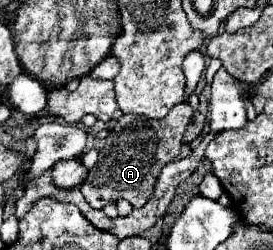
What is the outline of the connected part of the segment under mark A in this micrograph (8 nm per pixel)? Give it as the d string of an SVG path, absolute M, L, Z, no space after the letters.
M180 103L170 109L170 113L156 121L140 115L122 115L116 127L106 137L104 147L100 149L100 159L90 169L88 179L80 185L82 195L94 209L104 209L108 203L118 203L126 199L134 207L144 207L146 201L154 193L156 179L162 167L174 161L182 147L182 137L192 121L192 107L188 103Z

